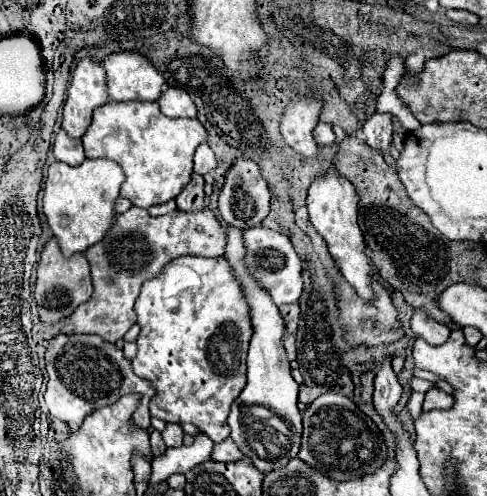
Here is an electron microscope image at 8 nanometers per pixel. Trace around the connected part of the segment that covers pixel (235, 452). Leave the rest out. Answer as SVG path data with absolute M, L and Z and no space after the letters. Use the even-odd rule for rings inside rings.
M226 438L226 442L218 442L214 444L212 450L212 460L216 462L236 462L240 460L244 454L240 452L240 448L232 442L232 438Z

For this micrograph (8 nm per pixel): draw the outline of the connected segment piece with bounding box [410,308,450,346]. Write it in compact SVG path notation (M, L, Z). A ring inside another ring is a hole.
M414 308L414 314L412 314L412 320L410 320L410 328L416 336L424 338L426 342L430 342L432 346L438 346L438 344L444 344L450 336L450 328L446 324L440 324L436 320L432 320L424 310L420 308Z

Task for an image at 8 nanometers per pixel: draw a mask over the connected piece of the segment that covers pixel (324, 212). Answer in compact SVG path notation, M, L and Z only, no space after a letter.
M336 172L322 174L318 180L312 182L312 186L308 190L306 210L308 210L310 224L326 240L328 252L330 252L336 268L344 276L344 280L358 292L360 298L364 298L366 302L374 300L372 284L380 282L380 280L378 280L372 260L364 252L366 242L364 242L364 234L358 226L358 194L356 194L352 182Z

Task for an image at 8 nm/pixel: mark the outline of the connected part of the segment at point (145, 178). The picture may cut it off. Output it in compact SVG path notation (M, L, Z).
M106 102L94 110L94 118L86 134L82 136L86 158L108 158L122 166L126 180L120 186L120 196L128 198L134 206L150 208L154 204L164 204L180 194L184 182L190 182L192 176L192 158L196 146L206 142L204 126L194 118L168 118L160 112L156 102Z

